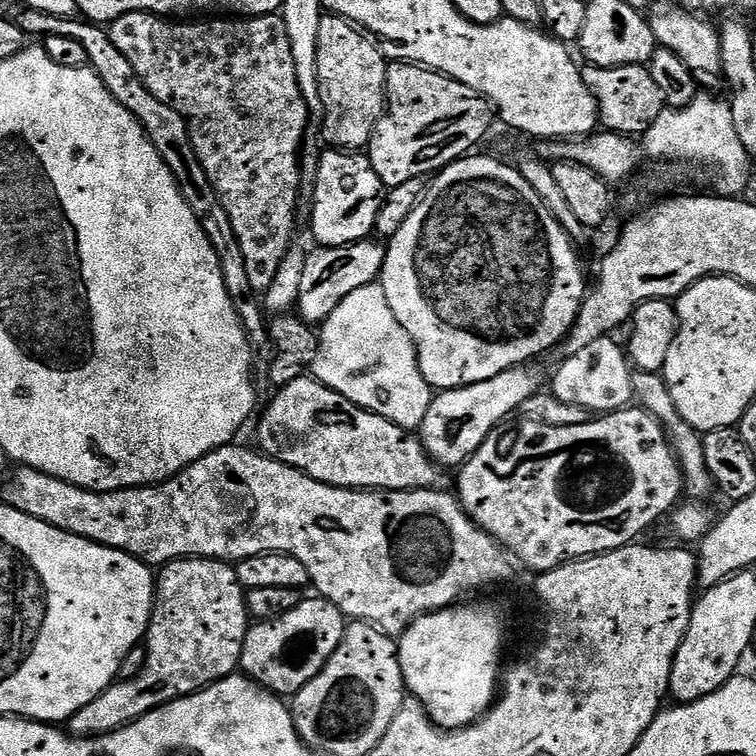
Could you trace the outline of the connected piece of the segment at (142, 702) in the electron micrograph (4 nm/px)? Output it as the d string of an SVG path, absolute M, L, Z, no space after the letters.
M185 558L171 560L170 563L163 565L159 572L160 580L158 576L155 581L156 599L146 633L148 653L144 669L134 678L113 683L108 691L94 698L94 702L74 713L66 724L67 731L73 737L105 736L107 732L117 732L127 724L133 724L150 710L162 708L172 700L194 694L201 688L224 679L225 676L233 675L240 668L240 655L250 627L250 617L246 589L236 577L235 567L222 560Z

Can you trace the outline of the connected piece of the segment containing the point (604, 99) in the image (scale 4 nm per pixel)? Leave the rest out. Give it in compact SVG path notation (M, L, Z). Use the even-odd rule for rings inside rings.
M588 64L581 67L580 73L586 82L586 90L594 94L600 111L600 124L607 131L635 137L637 134L643 134L650 126L654 126L654 122L658 122L660 115L666 111L662 90L658 90L650 70L643 64L613 68Z

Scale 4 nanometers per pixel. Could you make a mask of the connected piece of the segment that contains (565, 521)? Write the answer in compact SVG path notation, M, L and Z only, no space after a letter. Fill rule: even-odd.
M639 406L622 408L618 412L610 412L594 418L589 424L582 426L550 426L540 420L531 418L521 419L517 428L501 426L488 435L486 442L482 442L473 456L464 461L459 469L460 481L457 482L455 491L458 493L460 505L464 507L470 519L482 530L486 530L502 547L508 549L521 565L533 568L533 573L548 572L559 564L568 560L581 560L583 556L597 556L603 552L613 552L625 548L628 544L639 541L640 535L651 526L655 520L660 520L669 515L677 504L681 503L682 493L685 491L684 474L680 471L680 457L673 448L671 439L664 427L648 412Z

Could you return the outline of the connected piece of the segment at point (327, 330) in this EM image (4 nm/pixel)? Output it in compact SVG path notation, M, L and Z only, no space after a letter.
M379 282L362 286L354 290L354 294L346 294L346 298L342 298L342 302L338 302L338 306L324 319L318 335L320 349L314 365L315 379L333 388L359 408L370 410L403 428L419 429L432 405L434 389L426 382L420 369L420 360L416 357L414 342L398 318L394 318L394 310L390 310L390 302L386 302L386 290L382 290Z

